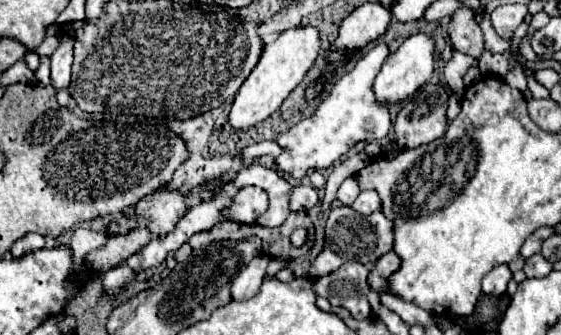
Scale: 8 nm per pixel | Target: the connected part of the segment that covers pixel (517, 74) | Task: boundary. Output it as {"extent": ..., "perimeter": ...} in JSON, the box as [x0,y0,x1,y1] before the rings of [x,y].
{"extent":[505,64,527,92],"perimeter":[[[517,64],[517,66],[511,66],[507,70],[507,76],[505,76],[505,82],[521,92],[527,90],[527,80],[525,80],[525,74],[523,74],[523,68]]]}

